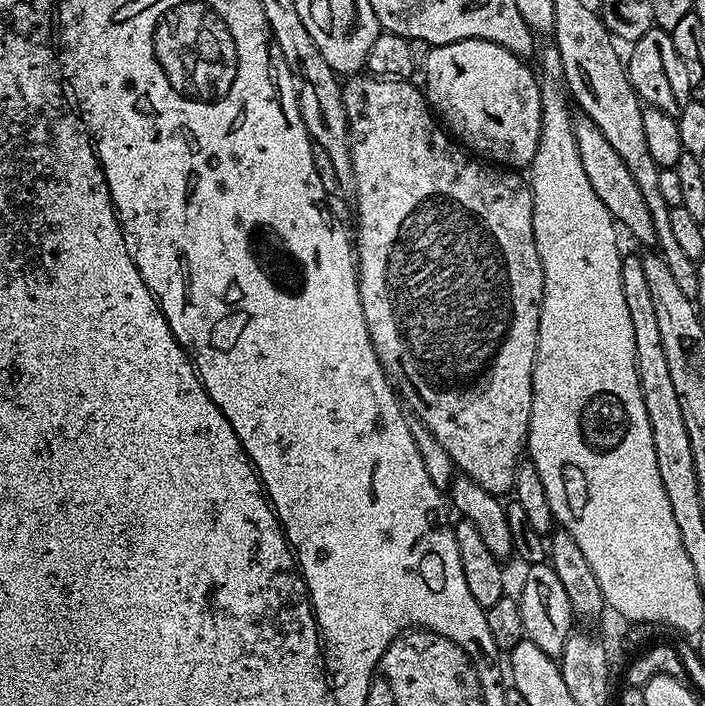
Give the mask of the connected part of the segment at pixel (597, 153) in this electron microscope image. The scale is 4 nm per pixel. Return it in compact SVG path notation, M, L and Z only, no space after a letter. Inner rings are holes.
M581 115L573 119L574 142L578 142L578 156L582 158L582 170L586 170L586 178L590 178L590 186L594 186L594 194L602 198L602 206L612 215L613 220L621 229L624 228L640 244L655 245L654 220L650 218L650 209L642 198L642 190L638 190L638 182L626 170L626 162L618 155L618 150L606 142L606 137L590 117Z

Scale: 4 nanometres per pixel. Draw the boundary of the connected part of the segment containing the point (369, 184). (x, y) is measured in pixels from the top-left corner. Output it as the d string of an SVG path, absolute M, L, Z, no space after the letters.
M356 74L345 79L342 87L348 137L352 143L352 173L356 183L354 251L360 277L360 301L380 365L384 367L384 373L394 385L407 411L416 415L426 430L430 430L430 434L442 442L446 454L450 454L453 464L463 475L478 482L478 486L487 492L511 493L516 482L516 467L525 455L528 442L532 413L532 371L536 365L536 343L540 333L540 303L544 300L544 271L538 256L538 246L534 242L534 206L529 181L525 177L523 180L519 171L493 166L469 155L441 127L423 91L417 85L415 88L412 82Z

